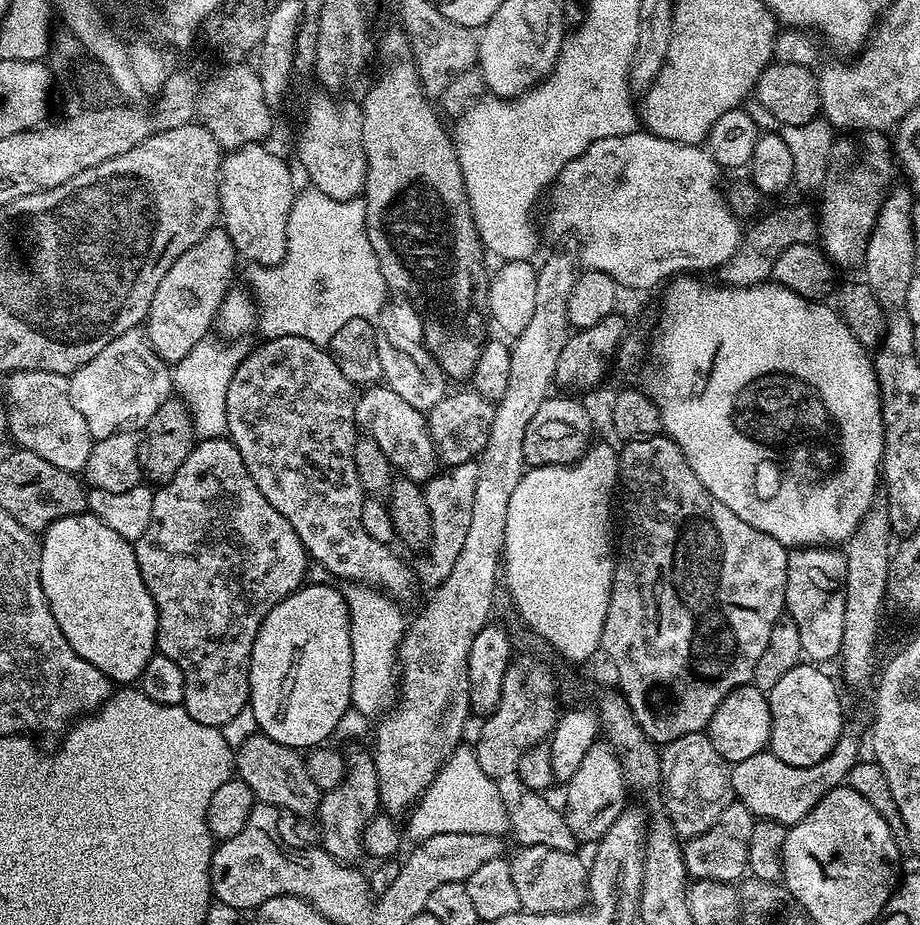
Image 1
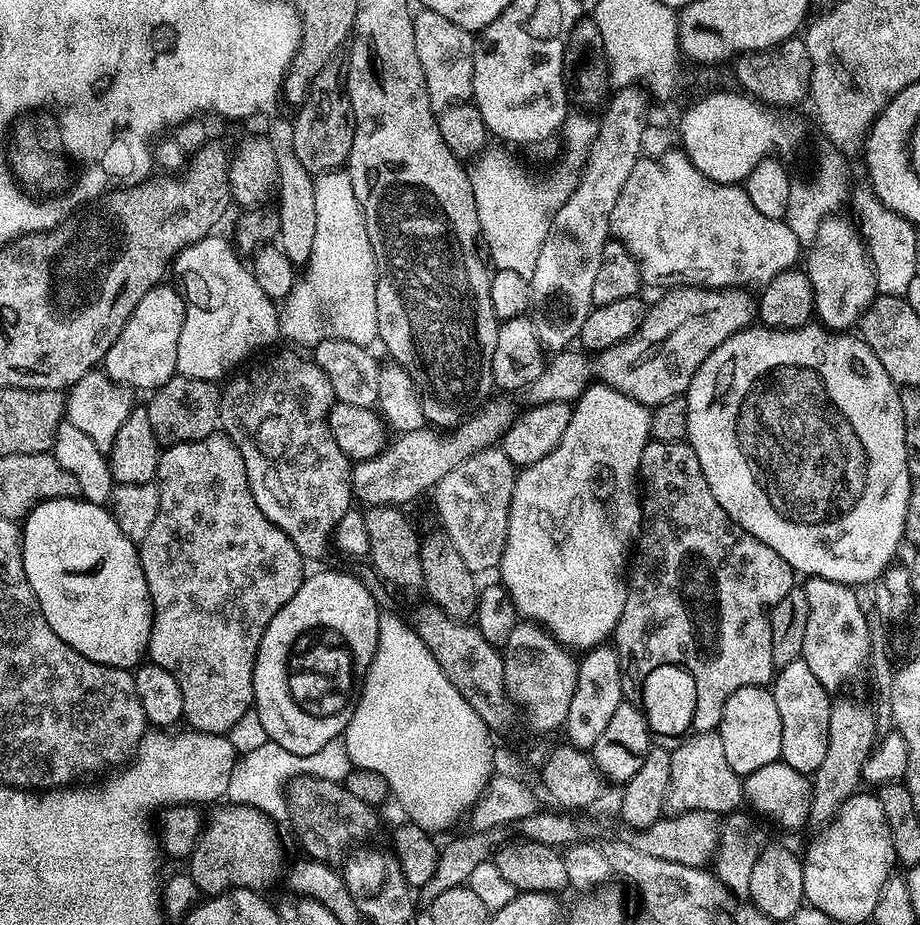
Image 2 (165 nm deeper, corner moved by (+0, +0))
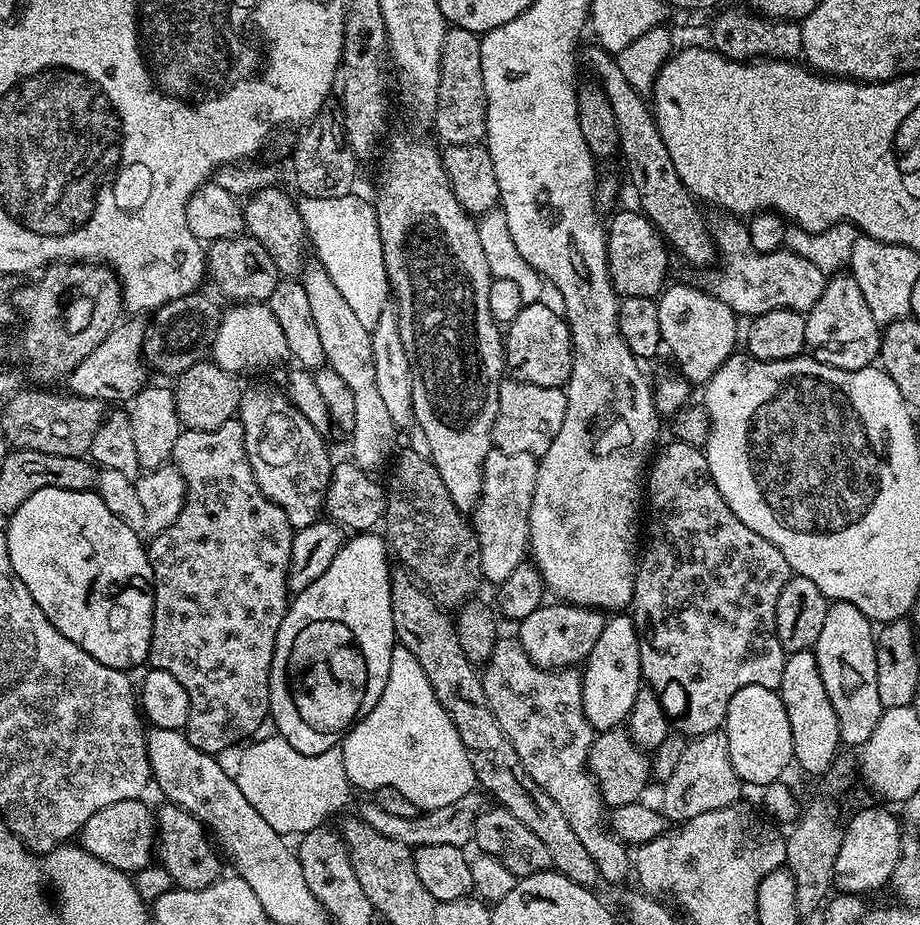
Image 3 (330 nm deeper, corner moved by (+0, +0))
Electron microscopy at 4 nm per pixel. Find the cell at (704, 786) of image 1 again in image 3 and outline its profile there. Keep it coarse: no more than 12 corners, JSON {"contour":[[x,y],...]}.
{"contour":[[724,731],[689,739],[663,788],[683,822],[733,807],[742,781]]}

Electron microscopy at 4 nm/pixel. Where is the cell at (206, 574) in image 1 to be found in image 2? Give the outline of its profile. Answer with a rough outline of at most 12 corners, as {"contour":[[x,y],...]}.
{"contour":[[217,430],[167,445],[146,656],[222,736],[306,560]]}

